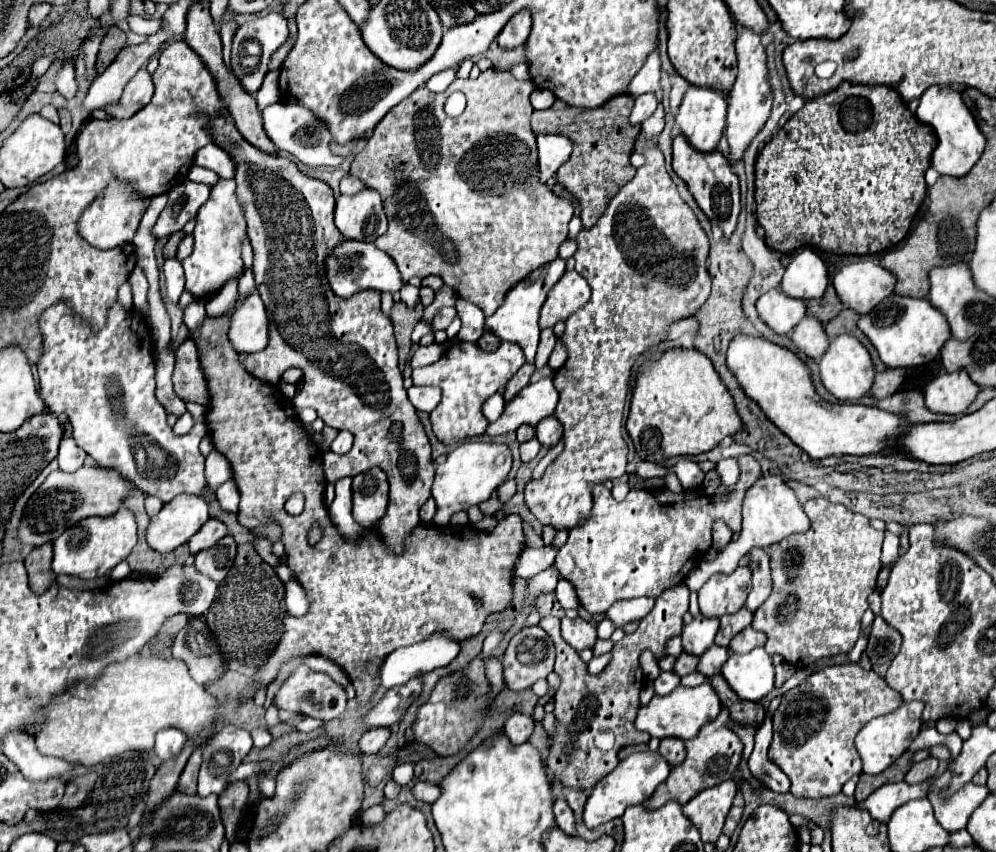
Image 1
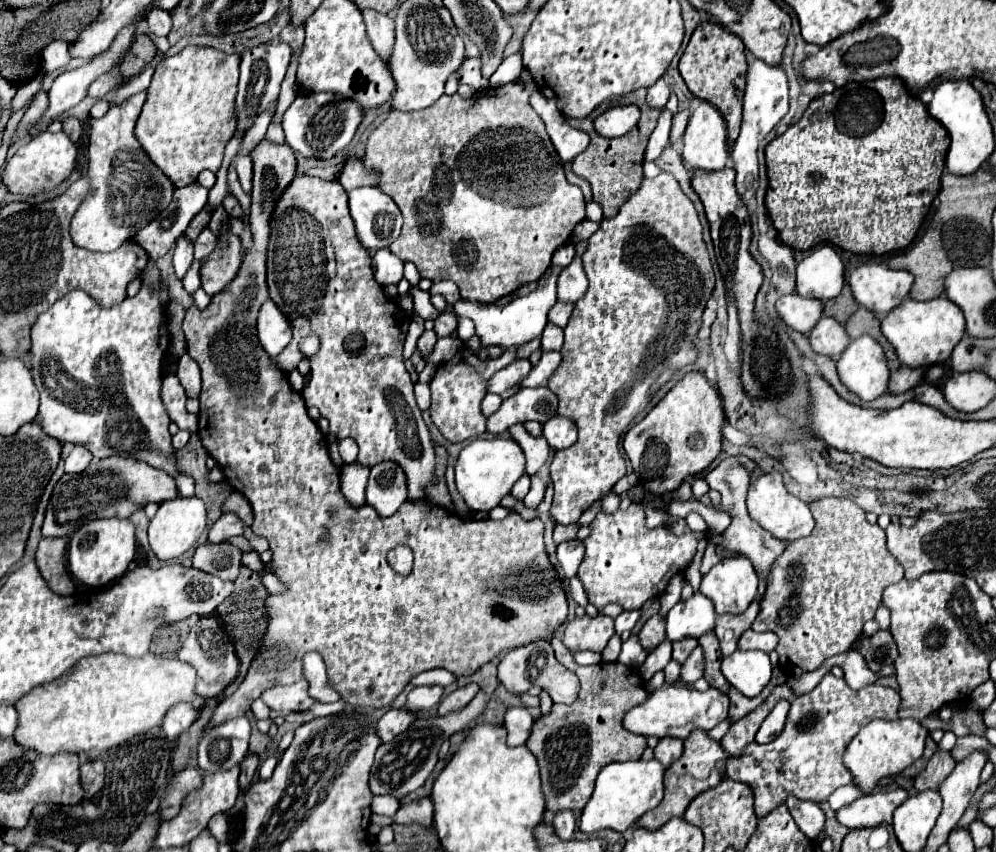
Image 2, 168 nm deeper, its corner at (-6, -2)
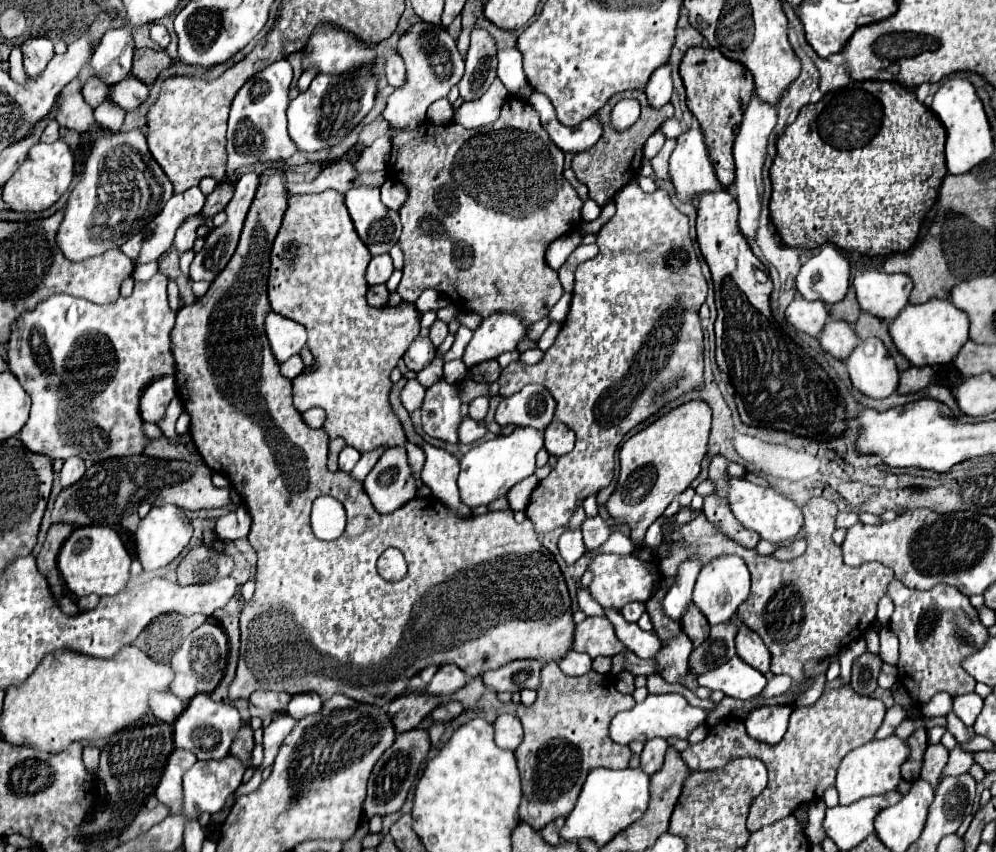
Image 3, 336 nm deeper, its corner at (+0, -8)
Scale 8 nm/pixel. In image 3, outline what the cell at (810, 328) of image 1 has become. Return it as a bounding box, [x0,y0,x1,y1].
[819,319,859,361]

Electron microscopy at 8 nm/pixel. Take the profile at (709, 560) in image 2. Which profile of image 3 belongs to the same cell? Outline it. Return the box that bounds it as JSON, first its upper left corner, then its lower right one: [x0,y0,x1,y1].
[673,497,893,703]

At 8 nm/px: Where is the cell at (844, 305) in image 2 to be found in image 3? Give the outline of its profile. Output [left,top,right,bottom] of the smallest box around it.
[829,289,861,323]

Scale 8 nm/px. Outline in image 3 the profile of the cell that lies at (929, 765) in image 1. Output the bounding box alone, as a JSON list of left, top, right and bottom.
[921,743,949,787]

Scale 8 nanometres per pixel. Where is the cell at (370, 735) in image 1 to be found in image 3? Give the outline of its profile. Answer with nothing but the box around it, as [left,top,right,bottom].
[389,693,441,733]

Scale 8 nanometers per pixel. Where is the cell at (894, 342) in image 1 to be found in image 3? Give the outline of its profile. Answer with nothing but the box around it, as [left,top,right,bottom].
[889,299,969,367]

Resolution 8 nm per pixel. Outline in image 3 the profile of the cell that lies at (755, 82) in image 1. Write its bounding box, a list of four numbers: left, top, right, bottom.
[733,93,777,239]

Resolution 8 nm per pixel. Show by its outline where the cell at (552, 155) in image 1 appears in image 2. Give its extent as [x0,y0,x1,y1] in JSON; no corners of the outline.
[531,91,589,163]

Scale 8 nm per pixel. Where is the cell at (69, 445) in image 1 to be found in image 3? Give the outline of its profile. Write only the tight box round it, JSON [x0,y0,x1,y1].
[61,457,85,487]

